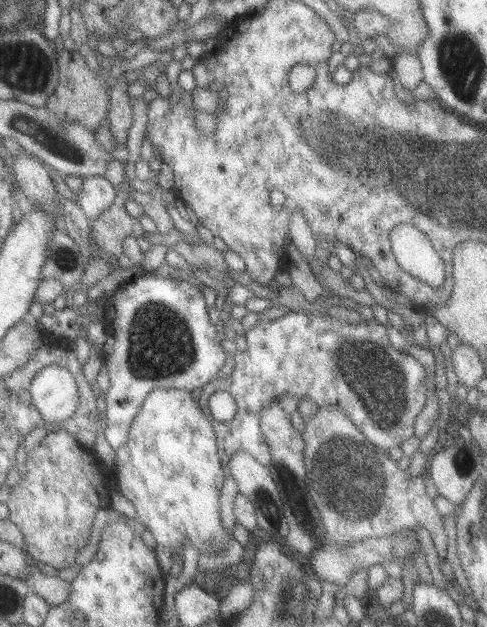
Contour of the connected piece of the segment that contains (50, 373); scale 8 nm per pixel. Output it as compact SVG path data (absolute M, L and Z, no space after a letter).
M54 364L43 367L30 380L31 404L51 428L60 426L77 409L77 392L73 375Z

